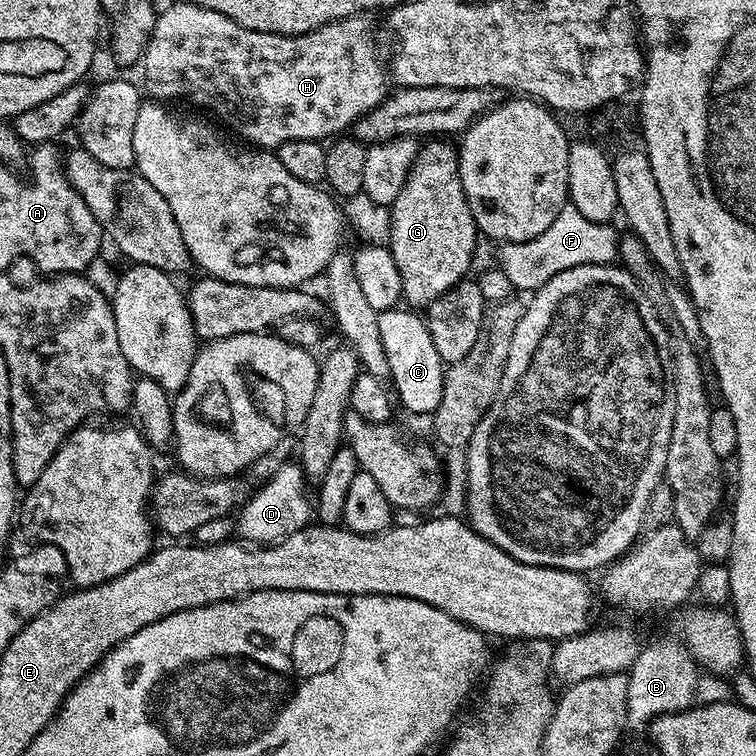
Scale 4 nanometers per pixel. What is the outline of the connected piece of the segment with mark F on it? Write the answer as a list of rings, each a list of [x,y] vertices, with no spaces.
[[[569,202],[564,209],[538,234],[538,238],[530,238],[526,242],[503,242],[496,252],[495,263],[512,283],[513,289],[535,293],[537,288],[550,282],[554,274],[562,274],[562,270],[570,270],[574,266],[587,264],[612,264],[617,259],[619,250],[618,232],[612,229],[611,223],[590,221],[580,214]]]

